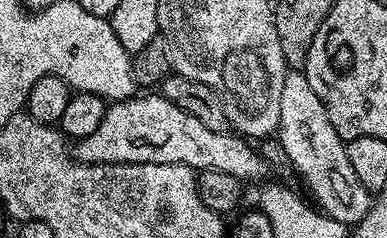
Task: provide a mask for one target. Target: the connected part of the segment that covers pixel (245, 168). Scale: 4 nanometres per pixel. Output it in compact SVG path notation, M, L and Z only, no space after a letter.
M142 92L132 98L114 100L106 107L104 121L96 127L92 136L77 139L72 146L73 157L88 164L180 164L189 166L195 172L219 170L230 176L236 176L243 182L249 182L261 176L264 166L259 154L247 139L237 133L207 128L184 108L172 104L172 100L162 97L158 92Z

